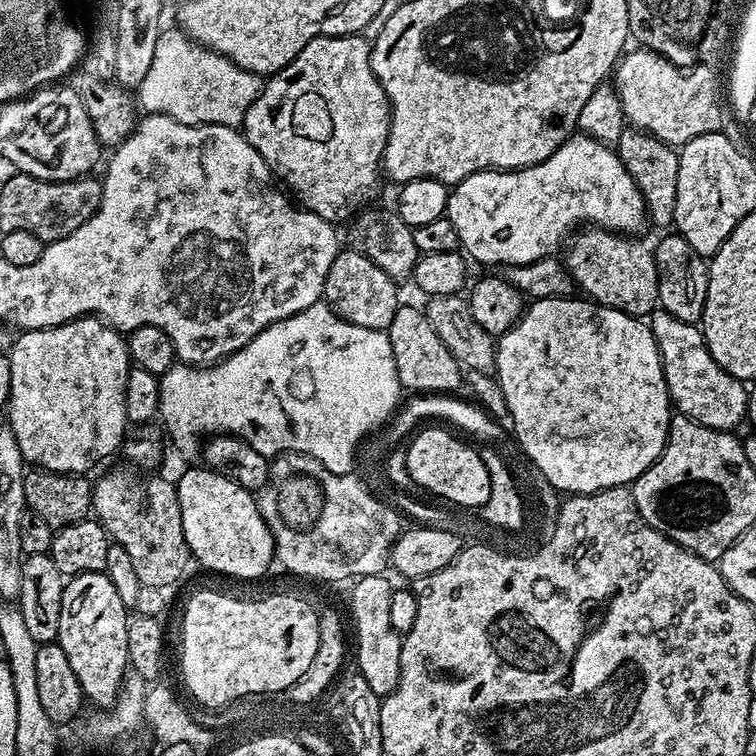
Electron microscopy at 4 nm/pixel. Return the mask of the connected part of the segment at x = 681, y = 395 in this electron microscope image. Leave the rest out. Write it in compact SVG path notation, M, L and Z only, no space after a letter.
M663 310L652 312L650 327L652 337L660 346L660 361L664 363L666 386L675 411L719 432L732 432L740 423L745 423L749 389L745 381L735 380L722 370L722 366L718 366L718 362L714 362L703 331L697 325L682 322L682 318L674 318L674 314Z

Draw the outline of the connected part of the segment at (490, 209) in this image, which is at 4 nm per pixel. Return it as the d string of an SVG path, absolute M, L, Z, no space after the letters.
M591 134L569 136L554 154L550 154L550 158L529 168L470 174L449 191L446 215L450 222L454 222L454 230L458 230L460 248L473 261L499 266L529 264L559 253L560 243L564 244L577 226L599 226L614 233L636 234L646 224L644 199L634 178L630 178L624 168L619 152Z

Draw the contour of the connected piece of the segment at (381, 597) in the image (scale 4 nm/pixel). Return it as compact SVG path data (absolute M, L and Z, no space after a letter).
M387 575L361 576L351 586L352 588L352 620L356 623L356 664L358 675L374 690L378 697L389 696L400 681L400 659L402 658L402 636L390 626L390 598L394 584L387 580Z

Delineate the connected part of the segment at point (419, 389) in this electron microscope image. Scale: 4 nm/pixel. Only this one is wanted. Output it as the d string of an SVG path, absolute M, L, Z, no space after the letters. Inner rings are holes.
M401 306L394 314L394 322L386 329L390 338L390 350L394 350L394 366L400 379L401 389L412 394L452 394L460 384L462 369L450 354L446 342L438 338L434 326L419 307Z

